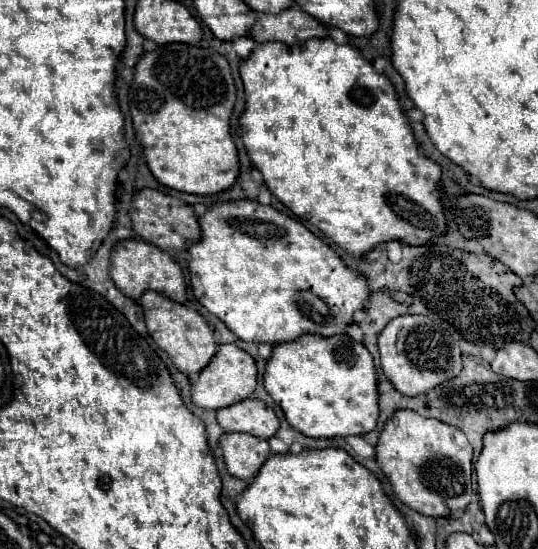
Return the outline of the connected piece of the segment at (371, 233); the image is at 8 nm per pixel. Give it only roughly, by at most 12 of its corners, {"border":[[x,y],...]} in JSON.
{"border":[[259,44],[239,136],[357,258],[447,234],[441,166],[351,44]]}

